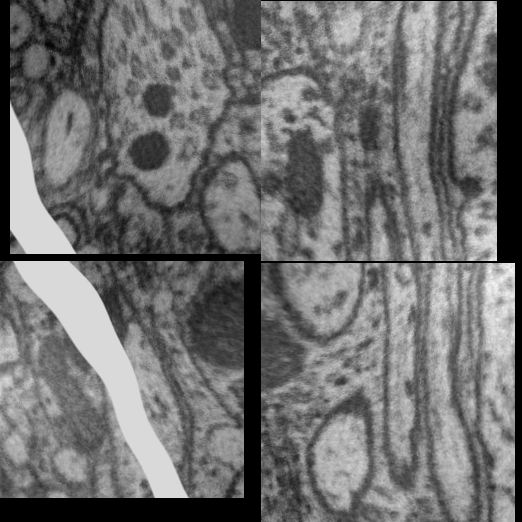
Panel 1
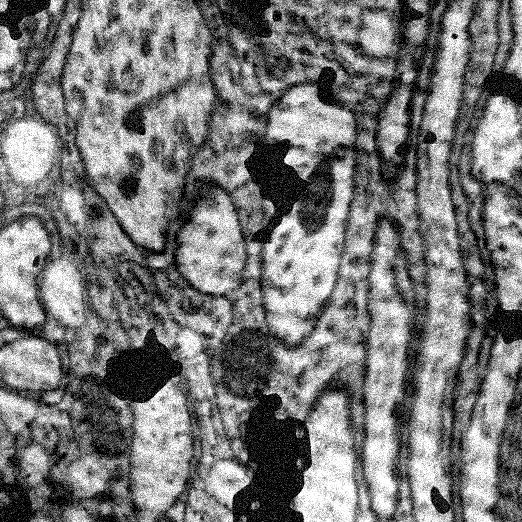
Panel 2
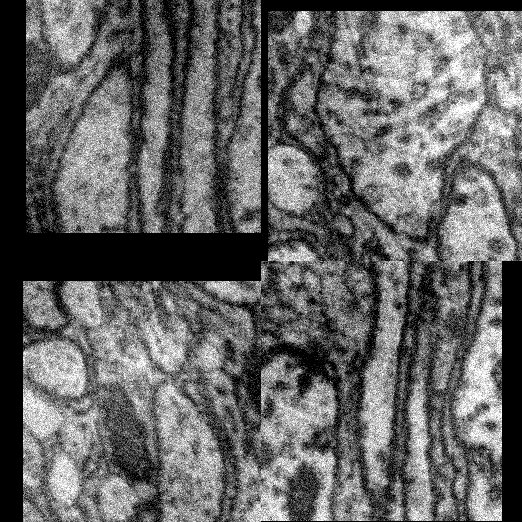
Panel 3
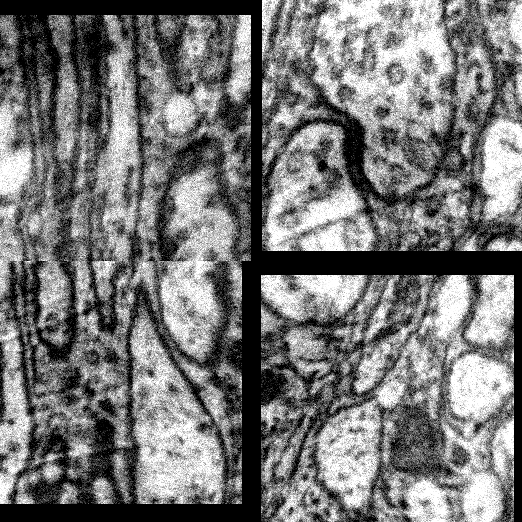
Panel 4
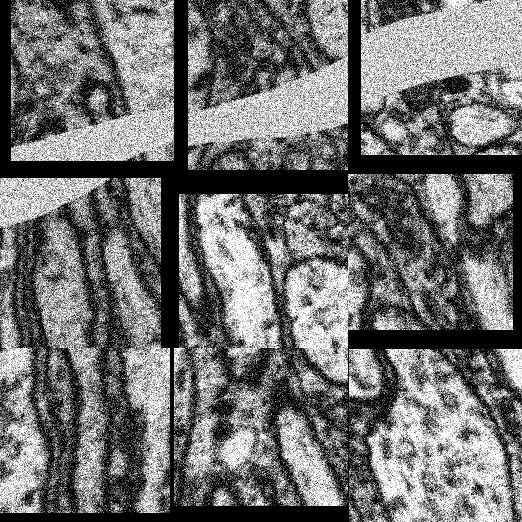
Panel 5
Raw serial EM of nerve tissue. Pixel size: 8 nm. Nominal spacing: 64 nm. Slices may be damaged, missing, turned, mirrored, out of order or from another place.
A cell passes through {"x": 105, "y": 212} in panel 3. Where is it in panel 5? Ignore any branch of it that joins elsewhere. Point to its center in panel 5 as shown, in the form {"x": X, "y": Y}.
{"x": 157, "y": 32}

